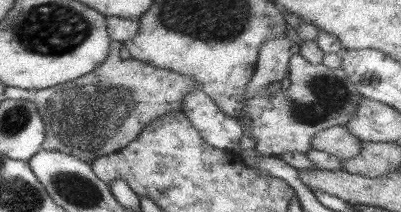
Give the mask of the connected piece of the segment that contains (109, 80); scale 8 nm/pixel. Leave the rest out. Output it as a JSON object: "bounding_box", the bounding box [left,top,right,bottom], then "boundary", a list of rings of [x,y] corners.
{"bounding_box":[33,41,195,163],"boundary":[[[111,41],[104,62],[88,74],[76,80],[36,90],[33,102],[46,130],[41,150],[64,152],[90,163],[99,156],[116,152],[126,146],[150,121],[182,108],[185,94],[195,88],[194,78],[168,69],[156,68],[132,58],[122,60],[118,57],[121,45],[121,42]]]}

